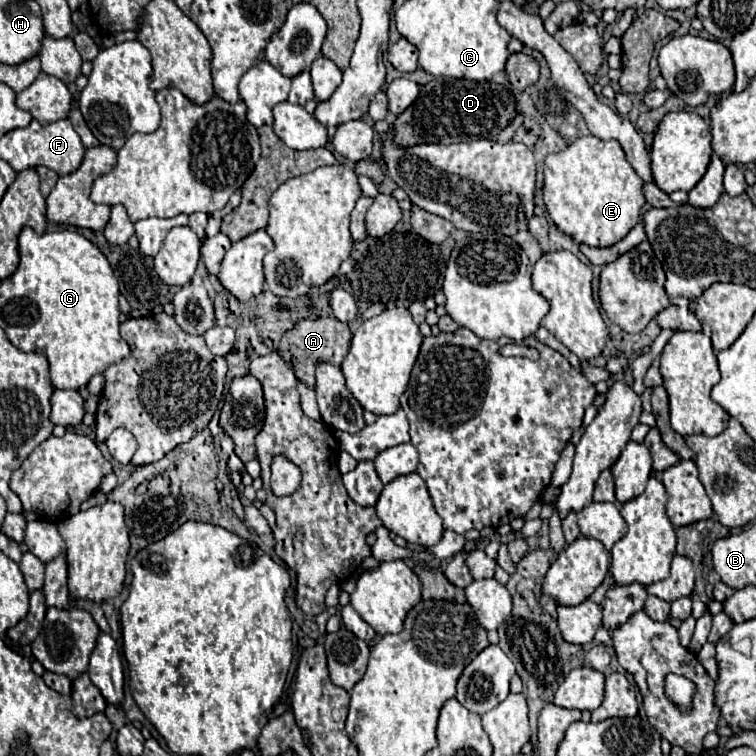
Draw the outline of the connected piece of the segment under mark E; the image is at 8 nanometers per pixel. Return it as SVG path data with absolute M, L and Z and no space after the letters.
M595 136L577 138L565 150L545 158L543 202L555 226L577 244L607 248L623 240L639 222L639 210L645 204L635 168L623 156L617 140L601 140Z

